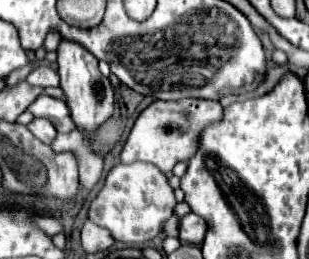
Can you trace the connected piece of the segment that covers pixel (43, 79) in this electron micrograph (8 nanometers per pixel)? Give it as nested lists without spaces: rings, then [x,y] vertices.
[[[39,64],[39,66],[27,76],[27,84],[31,84],[31,86],[41,86],[41,88],[45,88],[45,86],[59,86],[59,74],[57,74],[53,68],[49,68],[49,66],[45,66],[45,64]]]

